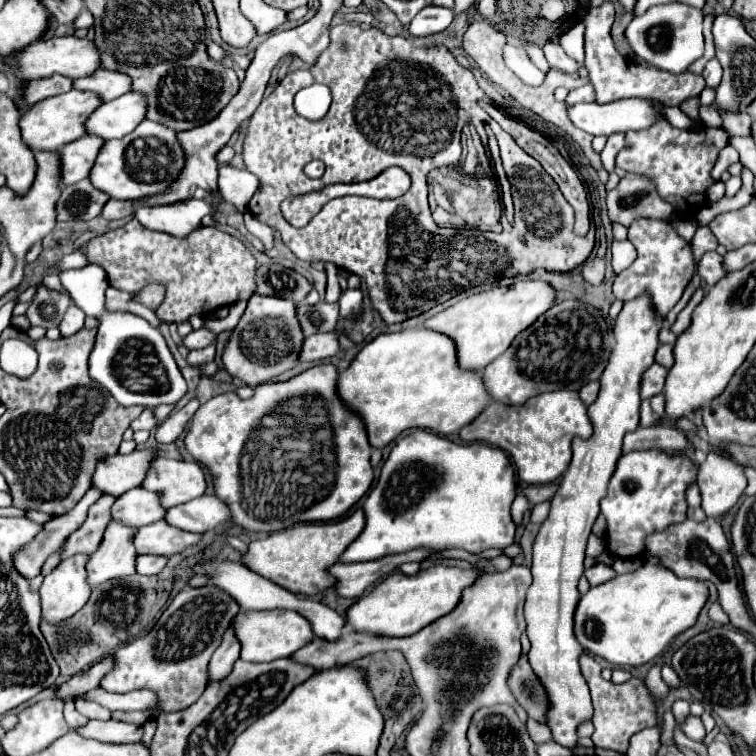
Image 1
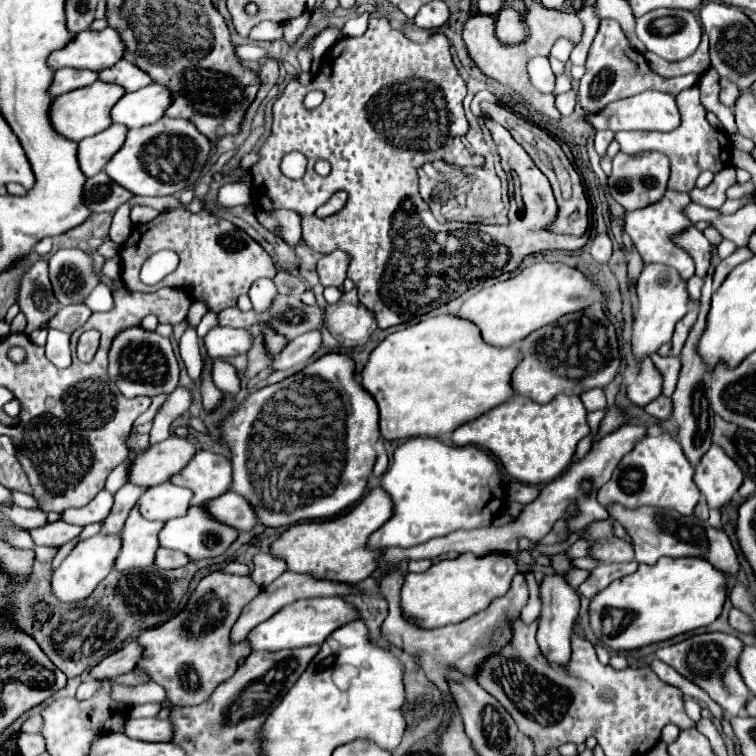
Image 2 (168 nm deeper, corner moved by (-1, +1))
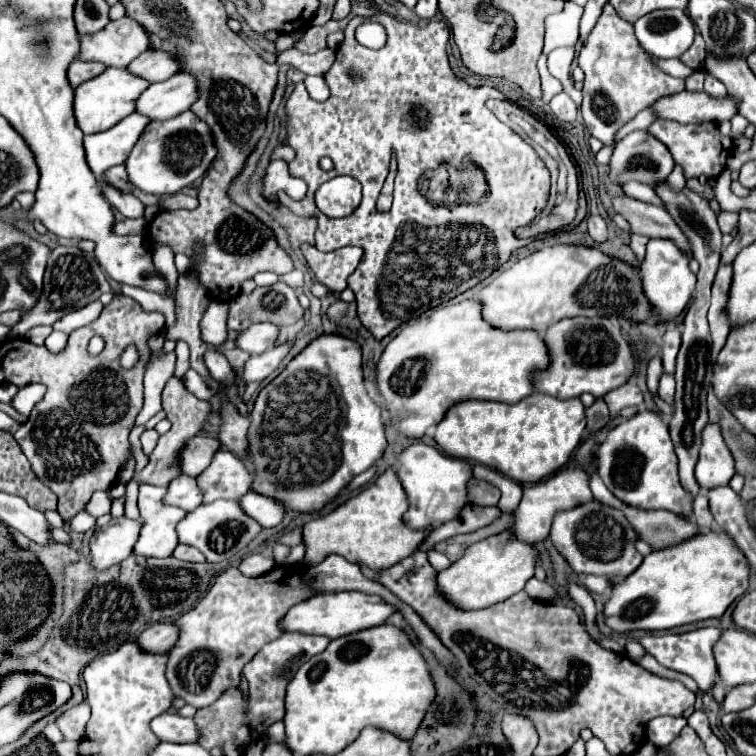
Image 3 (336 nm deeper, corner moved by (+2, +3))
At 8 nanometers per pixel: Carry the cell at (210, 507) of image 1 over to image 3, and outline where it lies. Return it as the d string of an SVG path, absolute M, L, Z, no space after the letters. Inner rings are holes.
M249 492L247 496L243 496L241 508L245 508L245 514L253 516L253 520L257 520L263 528L277 526L287 512L287 506L281 500L257 492Z

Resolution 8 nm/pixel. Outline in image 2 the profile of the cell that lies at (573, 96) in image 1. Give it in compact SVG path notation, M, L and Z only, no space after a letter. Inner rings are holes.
M574 90L556 96L556 108L560 110L562 116L570 116L574 112L574 104L576 104L576 92Z

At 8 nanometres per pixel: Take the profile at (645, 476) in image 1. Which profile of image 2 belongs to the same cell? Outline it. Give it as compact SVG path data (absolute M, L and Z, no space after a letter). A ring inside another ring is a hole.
M668 434L646 436L640 440L630 454L626 454L616 466L610 482L606 482L598 490L598 502L608 508L612 504L620 504L624 508L640 508L640 506L656 506L670 508L684 516L690 516L694 506L700 500L700 490L692 480L694 466L686 458L682 446L670 438Z

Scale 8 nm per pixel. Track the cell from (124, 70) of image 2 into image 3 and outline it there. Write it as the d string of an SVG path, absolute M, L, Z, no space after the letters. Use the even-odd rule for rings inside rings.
M149 50L137 56L133 64L129 64L129 72L149 80L149 82L163 82L177 72L181 72L181 62L163 50Z

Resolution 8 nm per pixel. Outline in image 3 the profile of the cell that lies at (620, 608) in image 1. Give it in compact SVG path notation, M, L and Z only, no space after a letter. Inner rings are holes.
M723 530L701 532L671 548L645 556L643 564L611 590L605 624L615 632L669 630L705 618L719 618L747 592L751 566Z

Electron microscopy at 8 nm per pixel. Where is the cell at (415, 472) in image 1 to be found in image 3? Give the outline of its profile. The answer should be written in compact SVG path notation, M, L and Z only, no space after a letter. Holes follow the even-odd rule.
M413 444L401 452L397 470L411 504L409 512L405 512L405 524L421 530L427 526L445 524L459 516L461 508L467 502L467 482L473 476L469 462L449 458L441 450L427 444Z

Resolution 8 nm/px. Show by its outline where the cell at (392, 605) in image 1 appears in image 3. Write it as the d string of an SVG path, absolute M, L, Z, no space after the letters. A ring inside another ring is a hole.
M505 530L501 534L471 544L461 560L453 562L447 570L437 574L437 584L441 584L441 592L445 592L445 598L457 604L457 608L479 610L503 602L509 596L521 592L527 580L533 578L535 568L539 564L539 550L527 542L517 540L513 532Z

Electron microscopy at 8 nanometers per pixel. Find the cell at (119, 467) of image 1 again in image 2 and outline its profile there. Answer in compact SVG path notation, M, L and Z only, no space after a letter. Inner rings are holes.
M170 436L136 454L128 466L128 482L136 486L156 486L180 472L194 454L194 446L184 438Z

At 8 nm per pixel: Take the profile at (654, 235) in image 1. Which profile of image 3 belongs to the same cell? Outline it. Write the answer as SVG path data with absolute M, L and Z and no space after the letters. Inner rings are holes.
M677 164L675 168L673 168L673 172L669 174L669 184L673 186L673 188L685 188L685 182L687 182L687 178L683 176L683 168Z

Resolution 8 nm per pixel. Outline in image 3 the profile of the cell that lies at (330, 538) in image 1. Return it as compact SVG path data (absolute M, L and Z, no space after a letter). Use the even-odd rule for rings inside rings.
M397 468L385 470L369 488L337 506L327 516L315 518L303 526L303 542L307 546L305 564L315 566L329 554L345 556L349 562L363 562L373 570L389 568L403 558L411 556L433 528L413 530L403 522L403 514L409 510L409 498L401 488Z

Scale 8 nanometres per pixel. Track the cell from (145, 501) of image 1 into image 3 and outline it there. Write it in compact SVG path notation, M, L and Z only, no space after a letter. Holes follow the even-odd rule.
M183 474L183 476L175 478L169 484L165 502L173 504L173 506L179 506L179 508L185 508L187 512L191 512L203 502L203 490L197 486L195 478Z

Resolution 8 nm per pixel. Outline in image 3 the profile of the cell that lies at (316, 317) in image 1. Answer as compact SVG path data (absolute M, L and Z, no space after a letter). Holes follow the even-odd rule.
M277 282L269 288L255 288L251 294L233 298L229 302L229 330L243 332L257 322L289 326L301 320L303 314L295 290L285 282Z

